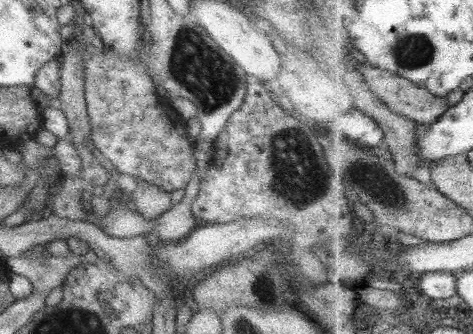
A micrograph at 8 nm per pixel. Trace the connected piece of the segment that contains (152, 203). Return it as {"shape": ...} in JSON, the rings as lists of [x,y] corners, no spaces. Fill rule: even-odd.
{"shape":[[[137,181],[137,187],[130,194],[133,195],[136,213],[147,220],[164,213],[171,206],[170,192],[151,183]]]}

